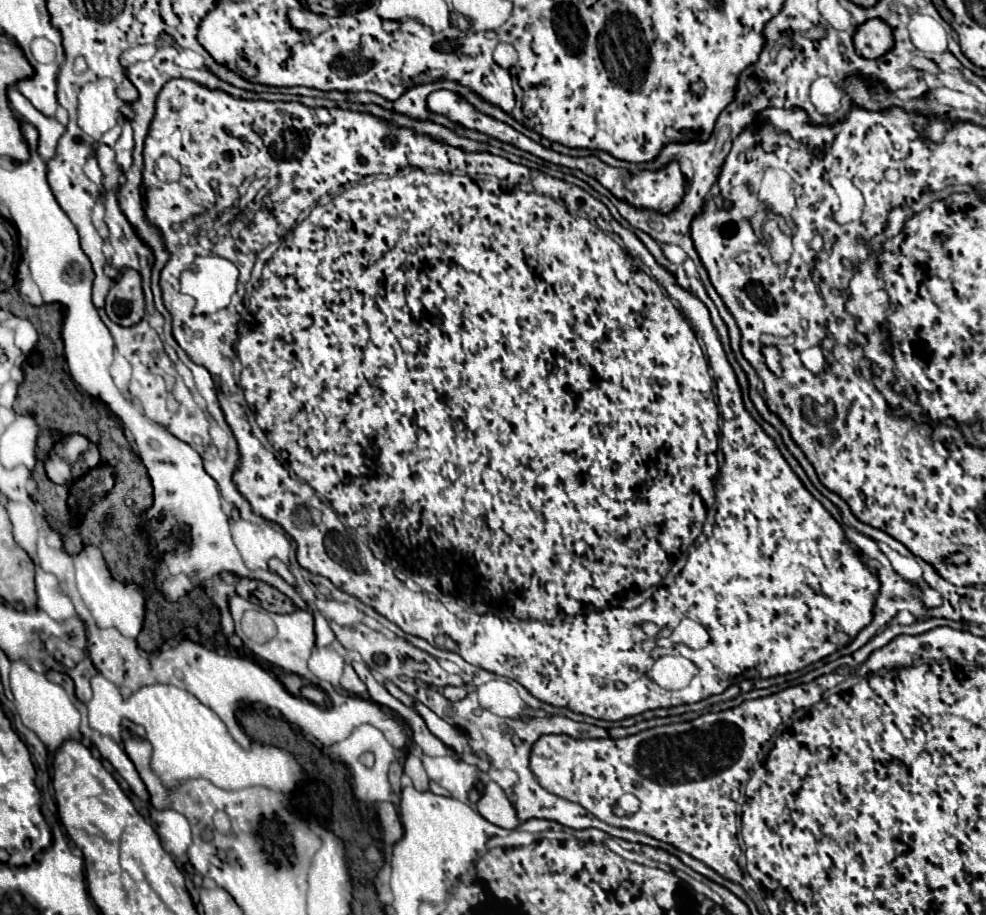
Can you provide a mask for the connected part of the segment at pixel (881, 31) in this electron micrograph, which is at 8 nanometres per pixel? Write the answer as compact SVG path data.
M874 18L854 32L854 48L862 58L882 58L894 48L894 36L888 24Z

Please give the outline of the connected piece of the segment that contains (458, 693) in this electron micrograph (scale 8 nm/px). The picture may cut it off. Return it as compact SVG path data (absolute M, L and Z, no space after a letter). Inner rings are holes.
M446 686L444 688L444 696L448 698L448 700L452 700L452 702L458 702L458 700L462 700L464 696L468 694L468 688L466 686Z

